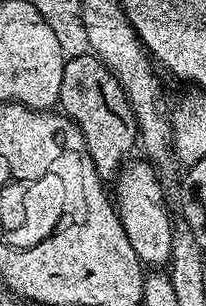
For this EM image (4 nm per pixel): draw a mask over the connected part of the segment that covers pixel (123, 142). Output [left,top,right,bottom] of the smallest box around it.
[59,54,138,178]

